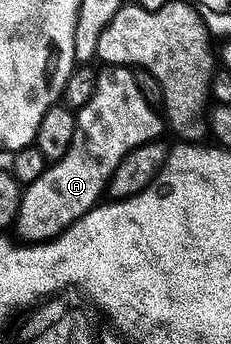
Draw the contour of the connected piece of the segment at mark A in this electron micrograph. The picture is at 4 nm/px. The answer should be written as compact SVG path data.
M102 68L97 75L91 103L77 113L75 143L71 143L71 151L67 151L63 159L52 162L45 174L22 192L16 236L25 243L53 241L61 237L79 219L102 204L111 175L119 171L119 163L123 163L135 147L162 140L161 125L163 129L162 114L143 99L137 73L132 68Z

